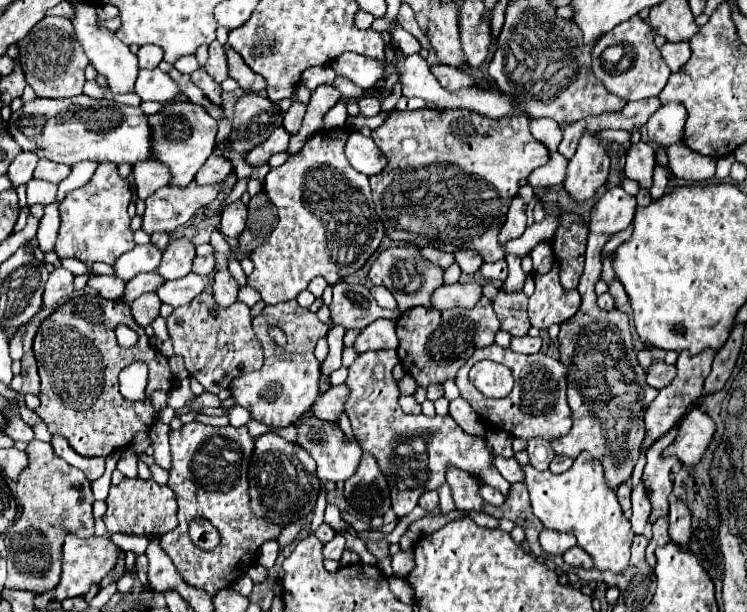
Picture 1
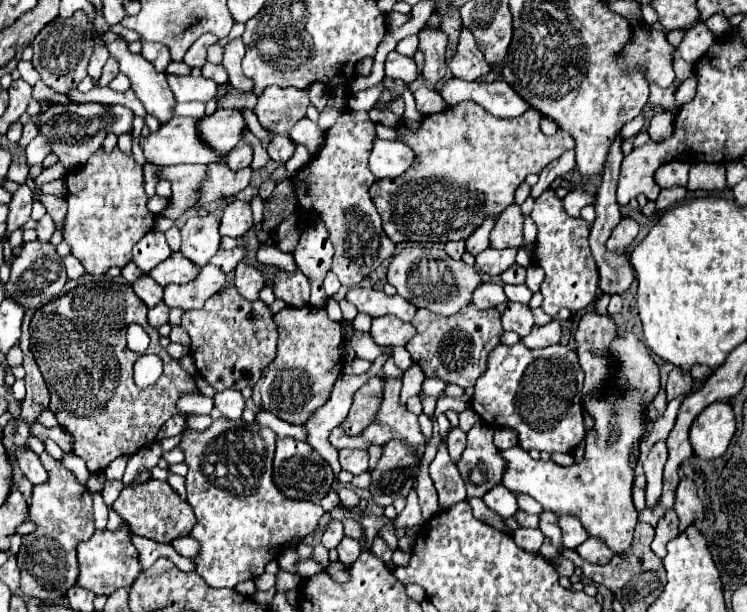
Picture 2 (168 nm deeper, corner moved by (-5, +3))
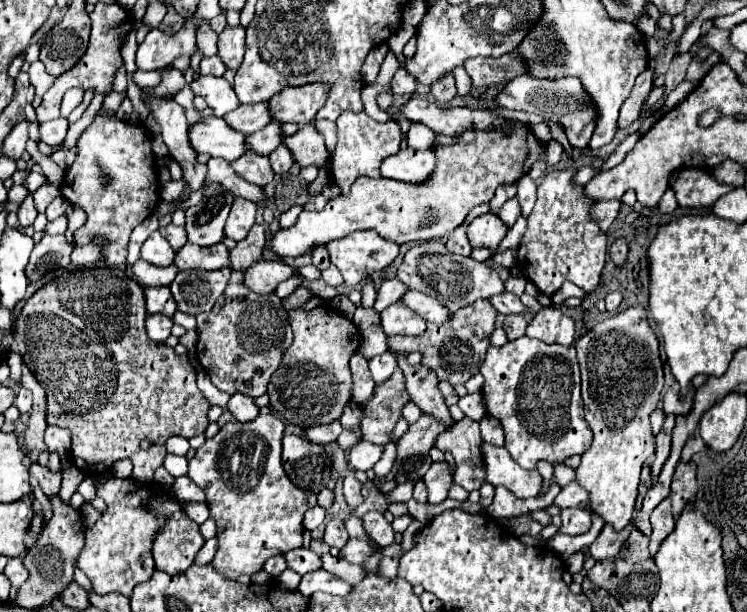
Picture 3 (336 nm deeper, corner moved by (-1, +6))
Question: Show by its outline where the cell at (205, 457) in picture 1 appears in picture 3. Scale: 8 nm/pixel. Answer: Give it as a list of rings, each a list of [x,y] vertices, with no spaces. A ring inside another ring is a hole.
[[[259,415],[255,421],[239,423],[231,421],[221,431],[207,439],[201,449],[197,449],[195,457],[189,461],[189,477],[205,491],[207,507],[211,517],[217,521],[217,539],[219,549],[215,553],[213,565],[229,579],[237,579],[239,575],[253,575],[263,569],[263,563],[269,557],[283,555],[291,549],[303,545],[303,515],[307,509],[317,505],[315,493],[305,489],[297,489],[285,477],[285,469],[281,465],[281,437],[285,423],[275,415]]]

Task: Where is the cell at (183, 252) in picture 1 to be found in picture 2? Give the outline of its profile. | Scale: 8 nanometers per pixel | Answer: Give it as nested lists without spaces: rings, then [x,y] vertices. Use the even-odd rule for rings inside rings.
[[[215,214],[207,216],[195,216],[187,220],[187,224],[181,228],[181,248],[179,252],[203,268],[207,260],[219,250],[219,220]]]

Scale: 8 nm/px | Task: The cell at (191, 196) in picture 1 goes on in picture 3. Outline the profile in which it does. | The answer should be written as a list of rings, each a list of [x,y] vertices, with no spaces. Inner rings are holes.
[[[245,153],[237,161],[233,161],[231,165],[241,177],[245,177],[247,181],[253,181],[257,185],[269,185],[273,181],[273,177],[275,177],[267,155]]]

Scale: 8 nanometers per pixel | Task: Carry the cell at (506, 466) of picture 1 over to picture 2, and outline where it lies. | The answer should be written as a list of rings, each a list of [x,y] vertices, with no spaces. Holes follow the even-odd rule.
[[[481,420],[467,432],[467,448],[459,462],[459,472],[467,484],[465,502],[469,502],[471,498],[483,498],[485,492],[489,492],[493,486],[501,484],[501,476],[505,474],[505,460],[503,460],[501,452],[497,450],[497,446],[493,444],[491,432],[493,432],[493,428],[489,428],[489,424],[481,424]]]

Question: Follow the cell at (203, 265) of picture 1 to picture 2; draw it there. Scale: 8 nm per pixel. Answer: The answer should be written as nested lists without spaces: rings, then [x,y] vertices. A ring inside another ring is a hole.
[[[233,248],[233,250],[219,250],[209,262],[215,264],[217,268],[221,268],[225,274],[233,272],[235,266],[241,262],[241,258],[245,256],[243,248]]]

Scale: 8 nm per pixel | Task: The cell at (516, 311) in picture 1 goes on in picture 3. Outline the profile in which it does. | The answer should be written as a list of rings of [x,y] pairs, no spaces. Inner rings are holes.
[[[507,315],[505,317],[505,323],[503,323],[503,329],[507,333],[507,339],[509,341],[515,341],[519,337],[525,335],[525,329],[527,329],[527,317],[525,315]]]

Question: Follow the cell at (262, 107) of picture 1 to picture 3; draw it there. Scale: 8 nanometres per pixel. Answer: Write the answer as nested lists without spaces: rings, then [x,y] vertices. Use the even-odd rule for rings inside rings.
[[[309,83],[305,87],[287,87],[269,101],[271,115],[277,121],[287,123],[311,123],[317,111],[325,105],[329,97],[329,85]]]

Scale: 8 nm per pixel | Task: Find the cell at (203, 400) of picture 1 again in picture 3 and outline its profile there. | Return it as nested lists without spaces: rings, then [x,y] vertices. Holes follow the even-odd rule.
[[[235,393],[231,399],[229,399],[229,405],[227,409],[233,413],[233,417],[241,423],[245,421],[253,421],[257,415],[259,415],[259,407],[255,405],[255,401],[251,397],[245,397],[241,393]]]

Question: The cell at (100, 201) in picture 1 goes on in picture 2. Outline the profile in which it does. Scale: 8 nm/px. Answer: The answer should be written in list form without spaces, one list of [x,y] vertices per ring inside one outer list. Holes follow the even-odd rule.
[[[119,148],[111,154],[99,150],[83,168],[69,172],[65,184],[69,210],[63,238],[71,246],[71,254],[89,274],[105,274],[111,266],[121,268],[131,262],[131,248],[153,228],[153,214],[145,206],[141,166]]]

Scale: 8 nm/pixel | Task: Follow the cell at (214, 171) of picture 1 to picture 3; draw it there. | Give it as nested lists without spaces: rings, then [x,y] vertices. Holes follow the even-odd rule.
[[[271,121],[265,129],[247,137],[249,151],[261,153],[261,155],[269,155],[273,149],[277,149],[277,145],[281,145],[281,141],[283,141],[283,129],[281,129],[281,123],[277,121]]]

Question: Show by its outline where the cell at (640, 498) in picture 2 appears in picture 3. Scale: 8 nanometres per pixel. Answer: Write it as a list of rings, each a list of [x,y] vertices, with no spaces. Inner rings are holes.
[[[643,465],[643,471],[641,471],[641,485],[639,485],[639,497],[637,497],[637,507],[635,507],[635,511],[641,509],[641,501],[643,501],[645,493],[649,491],[649,487],[651,487],[651,469],[649,469],[649,465]]]

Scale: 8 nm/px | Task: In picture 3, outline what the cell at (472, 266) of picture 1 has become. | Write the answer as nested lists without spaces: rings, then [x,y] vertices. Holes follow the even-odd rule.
[[[517,183],[499,185],[499,187],[497,187],[495,197],[489,201],[489,205],[491,205],[491,213],[497,213],[497,211],[499,211],[499,207],[501,207],[507,199],[511,199],[511,197],[515,197],[515,195],[517,195]]]

